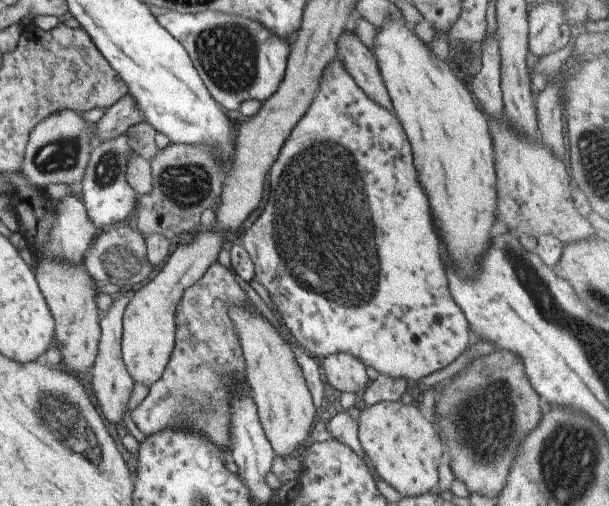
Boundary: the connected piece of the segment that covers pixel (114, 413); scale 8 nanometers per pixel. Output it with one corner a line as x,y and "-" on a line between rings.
121,291
113,295
111,307
105,313
102,312
100,320
101,338
93,365
94,368
92,368
92,388
94,389
94,394
98,399
100,408
102,408
104,418
115,427
122,422
124,414
128,411
128,400
130,400
135,385
126,370
121,352
123,317
129,300
128,297
120,293

